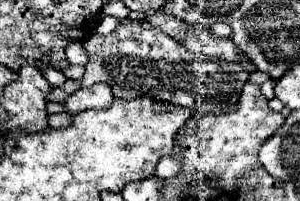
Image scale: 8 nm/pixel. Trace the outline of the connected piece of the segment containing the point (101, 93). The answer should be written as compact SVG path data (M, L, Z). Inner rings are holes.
M95 84L91 88L81 88L77 90L75 94L71 94L63 106L65 106L65 112L67 114L77 114L81 110L87 110L87 108L107 108L111 106L111 88L107 84Z

